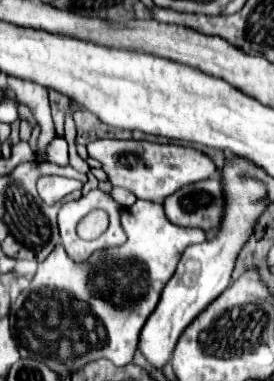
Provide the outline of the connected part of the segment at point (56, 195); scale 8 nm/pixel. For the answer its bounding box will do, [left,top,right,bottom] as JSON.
[38,176,82,204]

